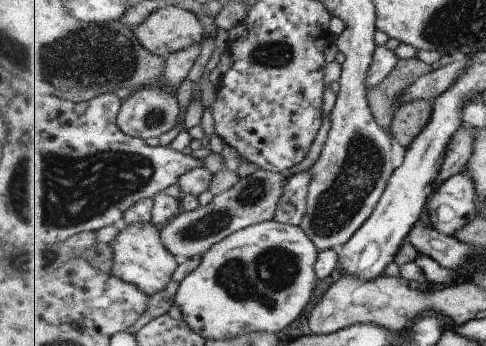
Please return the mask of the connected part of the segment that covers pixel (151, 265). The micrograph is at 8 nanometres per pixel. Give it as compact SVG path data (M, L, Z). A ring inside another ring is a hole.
M154 223L136 224L128 227L123 227L122 224L120 232L110 245L114 261L112 274L126 282L140 286L150 296L154 296L156 292L164 290L170 284L180 263L180 260L162 245L159 226Z

